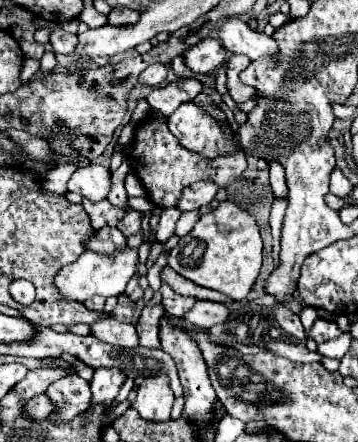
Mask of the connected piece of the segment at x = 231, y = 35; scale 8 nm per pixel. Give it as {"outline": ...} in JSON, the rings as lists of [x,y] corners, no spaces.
{"outline":[[[228,19],[220,27],[220,41],[226,47],[226,51],[234,55],[248,55],[252,61],[260,57],[270,57],[276,61],[280,55],[276,39],[262,31],[250,29],[248,23],[240,19]]]}

